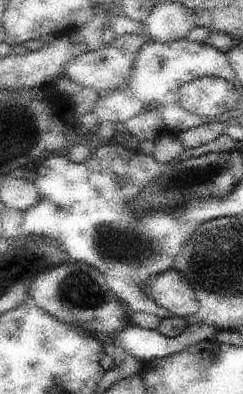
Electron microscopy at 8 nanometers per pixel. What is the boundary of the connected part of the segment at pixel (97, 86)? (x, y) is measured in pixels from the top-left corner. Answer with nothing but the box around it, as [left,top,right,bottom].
[60,31,150,94]

